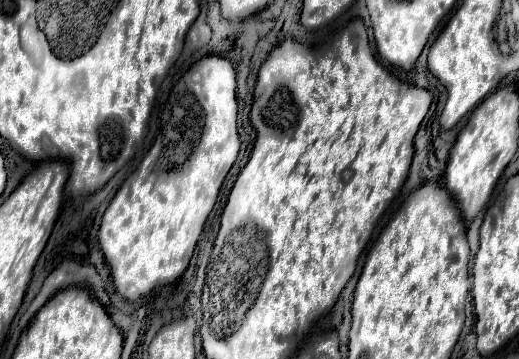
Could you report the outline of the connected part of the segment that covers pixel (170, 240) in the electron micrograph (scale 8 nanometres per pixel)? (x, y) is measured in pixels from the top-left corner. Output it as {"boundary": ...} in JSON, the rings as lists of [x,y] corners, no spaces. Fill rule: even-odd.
{"boundary":[[[211,55],[203,57],[197,69],[201,79],[195,87],[195,97],[205,111],[205,125],[189,161],[163,173],[161,181],[153,181],[153,189],[145,189],[145,193],[133,193],[131,183],[123,183],[111,199],[99,227],[99,245],[111,267],[115,289],[129,301],[147,295],[153,287],[173,283],[183,275],[217,201],[221,183],[241,147],[233,65],[225,57]]]}

